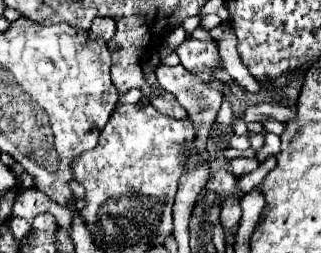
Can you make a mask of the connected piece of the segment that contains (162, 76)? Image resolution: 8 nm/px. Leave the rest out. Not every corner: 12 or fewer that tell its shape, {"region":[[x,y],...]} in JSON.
{"region":[[159,64],[159,84],[173,92],[201,136],[223,96],[181,64]]}

